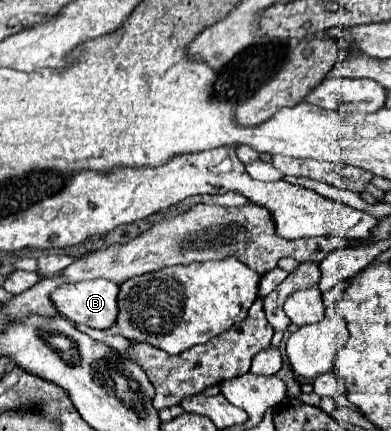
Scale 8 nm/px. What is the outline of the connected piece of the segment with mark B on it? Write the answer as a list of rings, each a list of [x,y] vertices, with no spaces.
[[[102,278],[90,282],[64,284],[52,294],[52,302],[60,308],[62,316],[72,322],[92,328],[110,328],[118,316],[118,292],[116,282]]]

